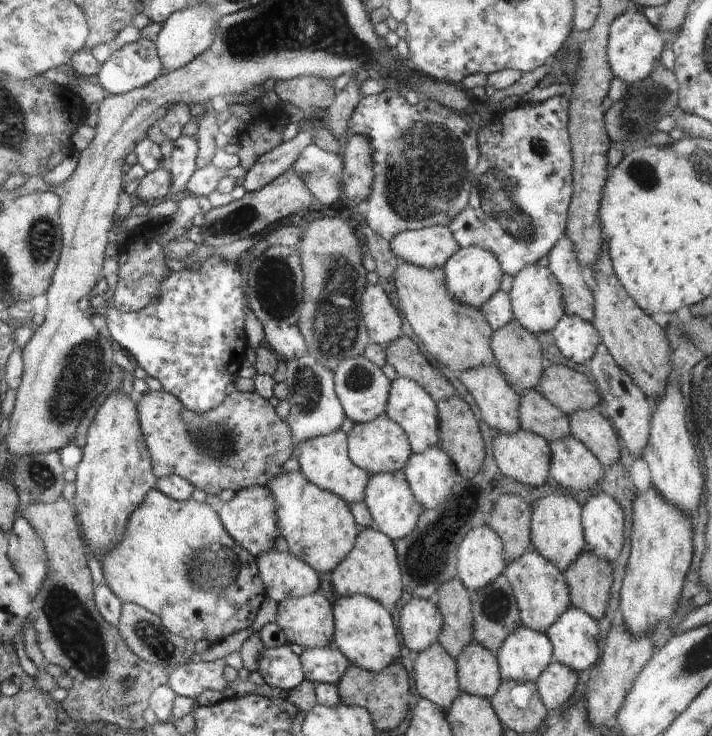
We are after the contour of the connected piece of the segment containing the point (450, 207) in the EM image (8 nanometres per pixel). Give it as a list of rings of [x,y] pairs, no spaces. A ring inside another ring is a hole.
[[[392,85],[385,91],[362,98],[348,120],[348,128],[351,128],[353,134],[364,136],[370,144],[374,180],[372,192],[366,200],[368,210],[364,217],[372,232],[379,236],[396,236],[406,230],[448,226],[468,204],[480,153],[477,132],[458,112],[428,98],[414,105],[409,104],[404,90],[398,85]]]

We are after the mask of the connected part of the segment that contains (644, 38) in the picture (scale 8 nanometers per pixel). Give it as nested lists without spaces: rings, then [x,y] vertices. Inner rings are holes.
[[[641,12],[621,14],[612,21],[607,40],[608,64],[616,78],[624,80],[628,85],[636,84],[650,76],[650,72],[658,66],[666,40],[656,26],[650,24]]]

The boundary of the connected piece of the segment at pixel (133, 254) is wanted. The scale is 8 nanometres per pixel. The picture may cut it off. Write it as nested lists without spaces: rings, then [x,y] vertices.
[[[190,195],[182,201],[178,201],[178,210],[171,216],[159,221],[150,221],[122,234],[124,244],[119,250],[118,283],[113,295],[116,310],[125,313],[138,312],[148,306],[152,300],[158,298],[158,288],[160,288],[162,280],[170,274],[168,266],[166,266],[167,258],[162,252],[164,244],[168,240],[186,235],[192,226],[192,220],[196,216],[204,216],[210,212],[211,208],[212,205],[207,197]]]

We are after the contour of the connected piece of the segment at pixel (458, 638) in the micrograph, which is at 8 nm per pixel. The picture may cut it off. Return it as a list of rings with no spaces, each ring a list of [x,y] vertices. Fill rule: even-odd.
[[[457,576],[444,582],[434,599],[444,624],[438,642],[456,660],[474,642],[471,594]]]

